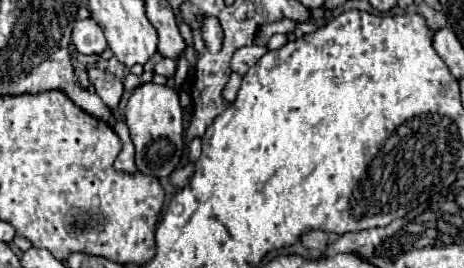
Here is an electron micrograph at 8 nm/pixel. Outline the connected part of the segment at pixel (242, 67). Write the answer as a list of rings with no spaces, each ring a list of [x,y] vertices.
[[[265,45],[241,47],[235,51],[235,55],[231,59],[231,70],[239,75],[245,75],[249,71],[249,67],[253,67],[265,53],[267,53]]]

